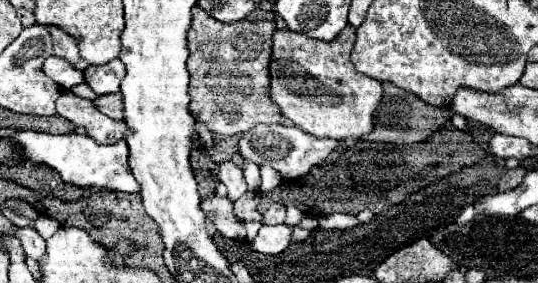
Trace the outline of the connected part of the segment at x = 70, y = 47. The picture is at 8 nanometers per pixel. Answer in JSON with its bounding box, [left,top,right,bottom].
[49,26,89,70]

